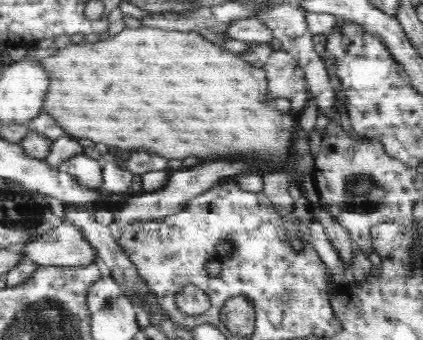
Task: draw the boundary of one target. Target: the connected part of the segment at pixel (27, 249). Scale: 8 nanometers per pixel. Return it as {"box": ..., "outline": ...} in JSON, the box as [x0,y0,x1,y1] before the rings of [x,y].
{"box":[18,220,97,266],"outline":[[[65,220],[47,234],[18,246],[23,260],[40,266],[88,265],[97,260],[96,250],[89,244],[79,226]]]}

